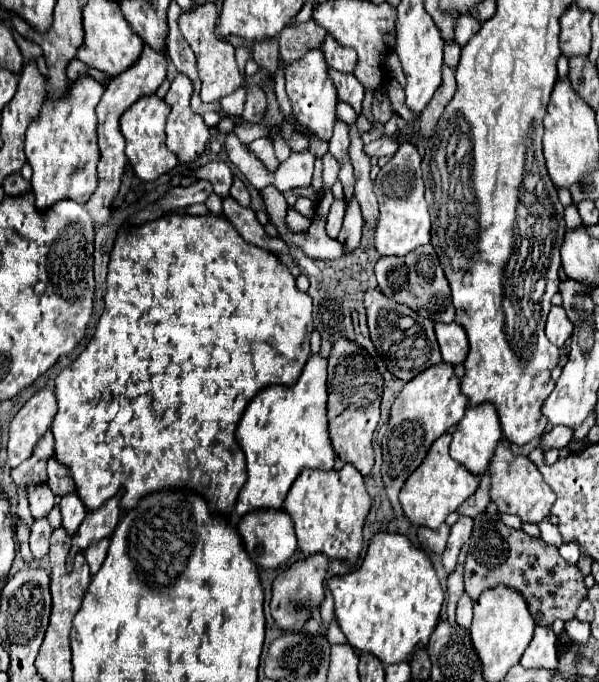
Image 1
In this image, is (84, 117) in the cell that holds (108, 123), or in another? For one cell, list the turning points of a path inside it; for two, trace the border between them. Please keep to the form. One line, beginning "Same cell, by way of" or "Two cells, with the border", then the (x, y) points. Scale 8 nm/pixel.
Two cells, with the border (89, 201), (98, 186), (97, 168), (101, 161), (101, 151), (98, 145), (96, 109), (105, 93), (106, 85)

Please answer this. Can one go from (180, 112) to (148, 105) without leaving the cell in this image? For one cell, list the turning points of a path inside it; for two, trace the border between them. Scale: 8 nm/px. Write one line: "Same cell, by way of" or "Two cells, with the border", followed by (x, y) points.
Two cells, with the border (164, 99), (171, 107), (171, 113), (167, 118), (165, 128), (167, 135), (166, 143), (169, 150), (172, 150), (177, 155), (179, 164)

